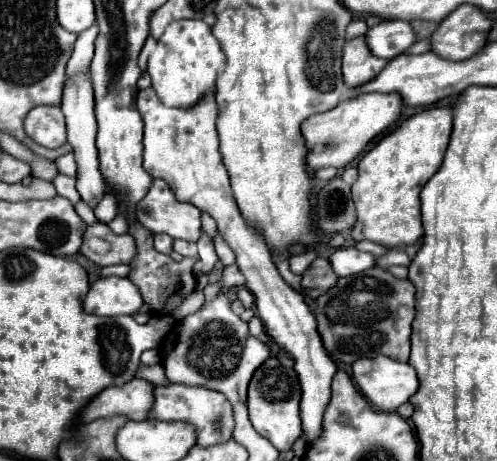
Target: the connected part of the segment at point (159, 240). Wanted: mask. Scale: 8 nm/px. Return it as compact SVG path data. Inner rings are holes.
M154 235L154 247L156 251L164 253L164 255L170 255L172 253L172 237L170 235Z

